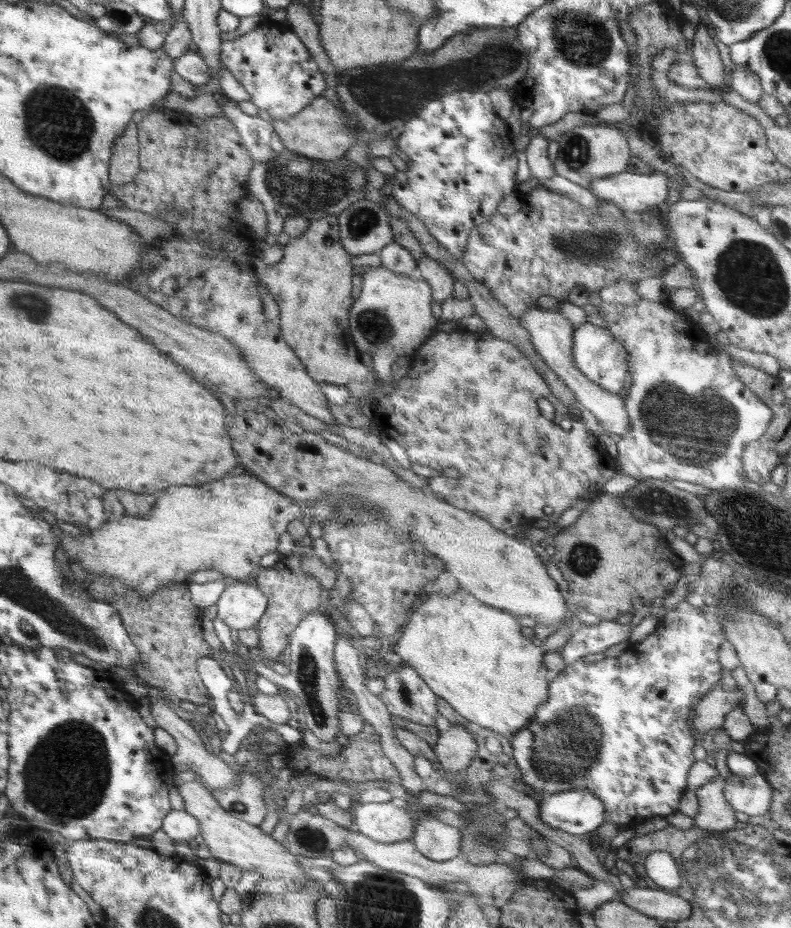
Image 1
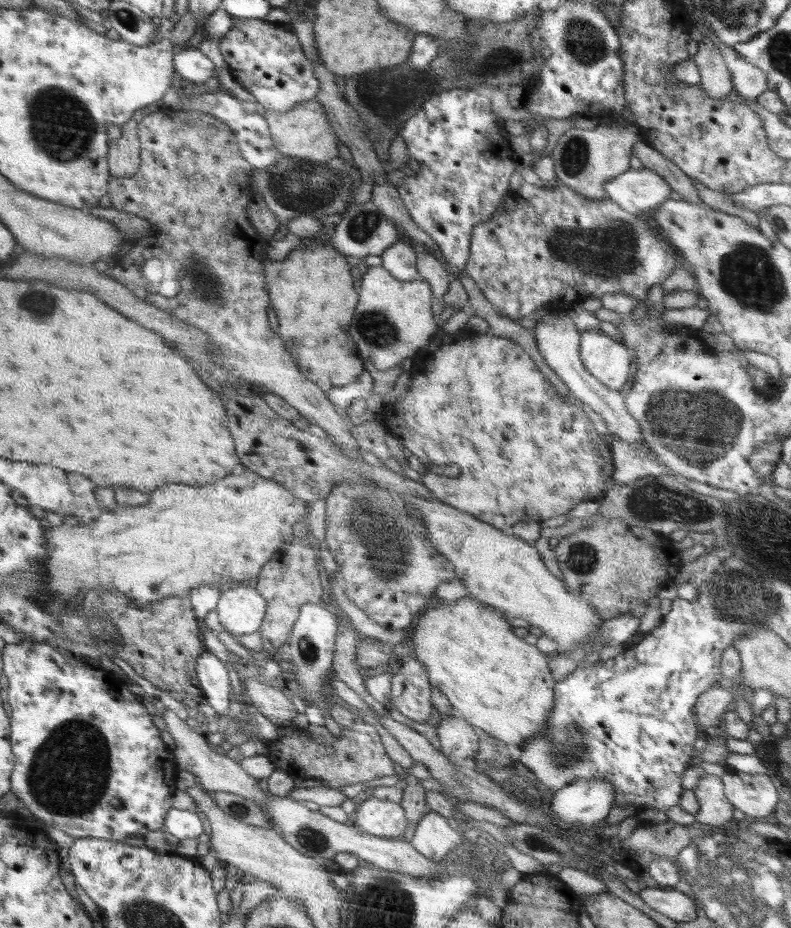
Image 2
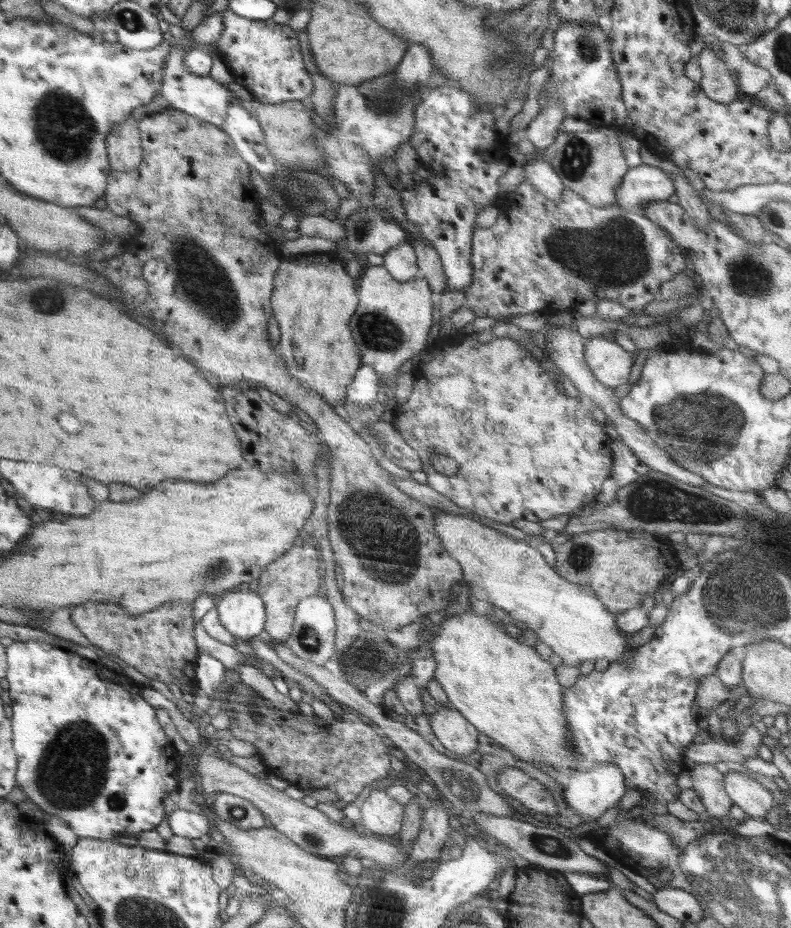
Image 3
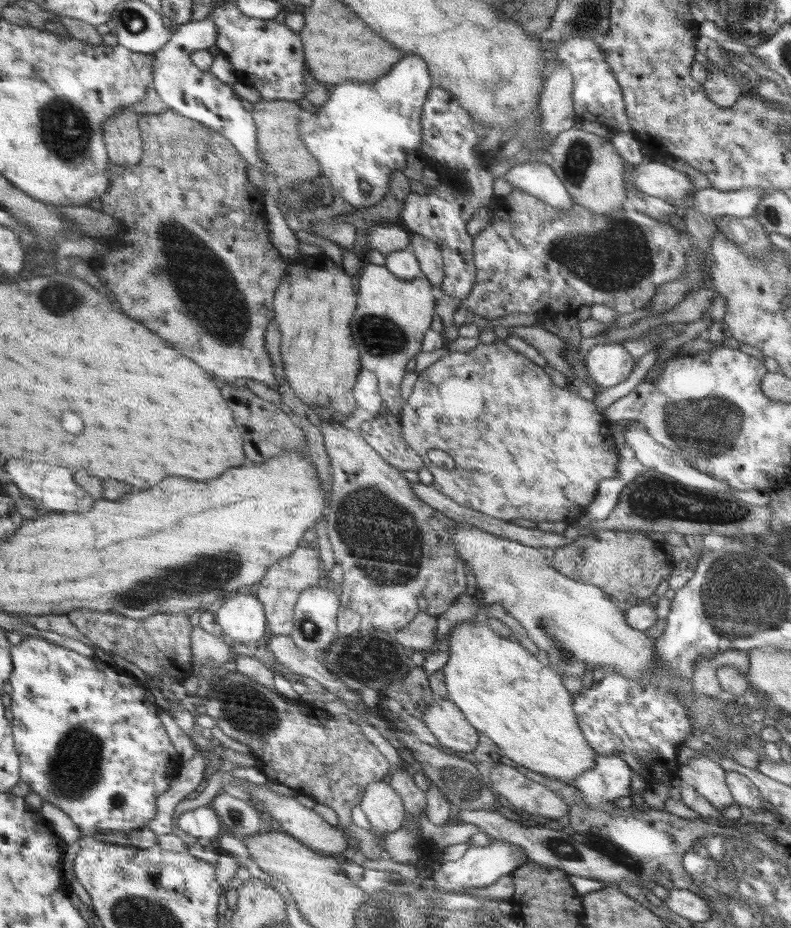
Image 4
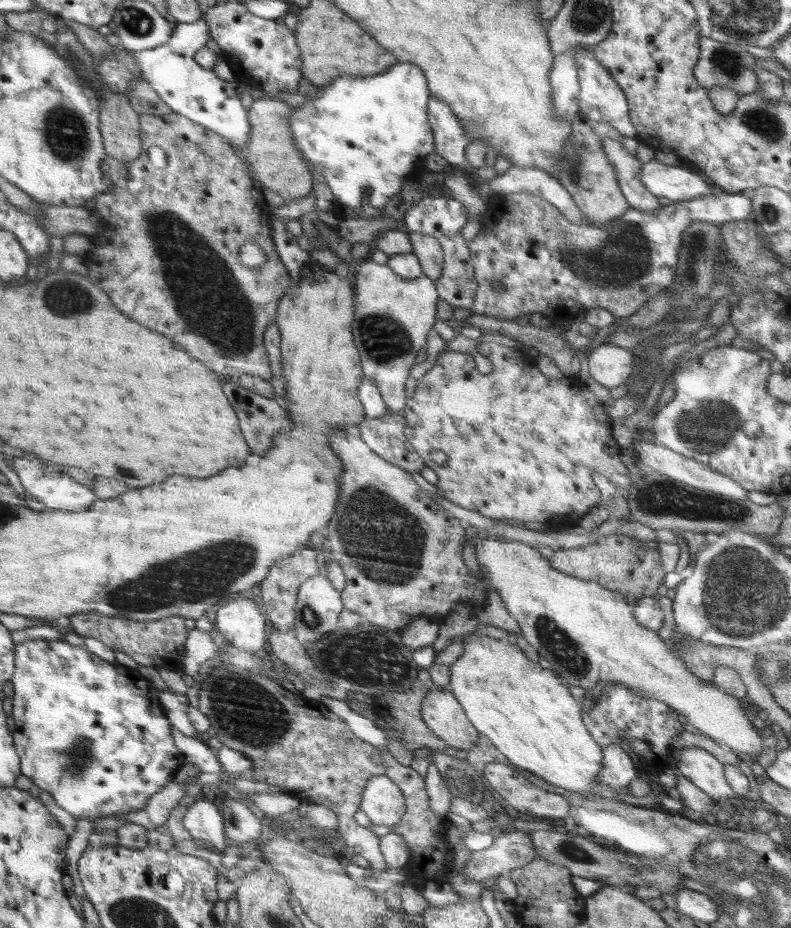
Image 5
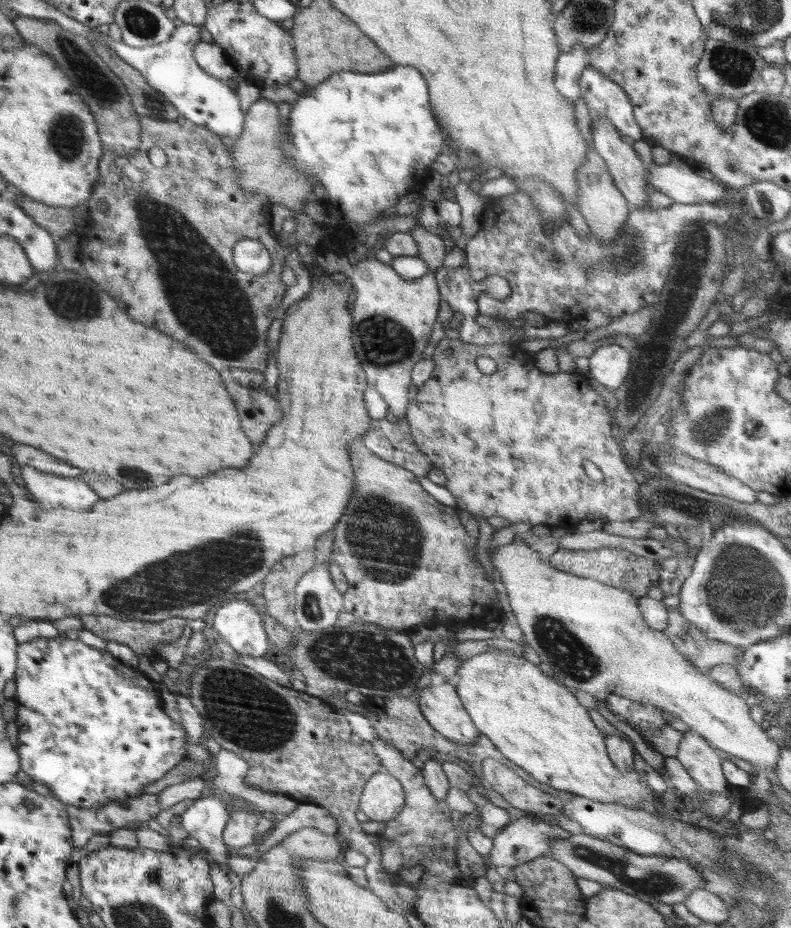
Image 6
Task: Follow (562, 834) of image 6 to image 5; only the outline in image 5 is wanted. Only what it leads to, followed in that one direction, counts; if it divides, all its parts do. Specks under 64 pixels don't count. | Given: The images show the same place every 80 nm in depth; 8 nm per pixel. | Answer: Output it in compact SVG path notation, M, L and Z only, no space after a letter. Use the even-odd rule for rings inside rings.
M510 829L495 833L491 846L471 852L461 873L472 882L487 881L515 868L526 866L537 858L535 846L529 837L532 831Z

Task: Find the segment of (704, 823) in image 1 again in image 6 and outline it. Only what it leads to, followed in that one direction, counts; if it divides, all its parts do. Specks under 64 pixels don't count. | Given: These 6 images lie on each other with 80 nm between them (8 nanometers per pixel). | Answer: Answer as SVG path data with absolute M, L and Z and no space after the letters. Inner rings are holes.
M695 731L683 732L675 757L693 777L704 793L726 793L728 786L723 775L721 758L707 740Z

